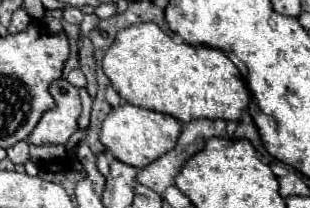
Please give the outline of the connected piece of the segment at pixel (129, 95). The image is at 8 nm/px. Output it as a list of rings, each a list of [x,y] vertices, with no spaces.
[[[155,22],[119,30],[115,42],[103,56],[103,72],[117,94],[129,104],[169,114],[179,122],[197,118],[239,120],[251,100],[239,70],[221,50],[185,42],[175,44]]]

